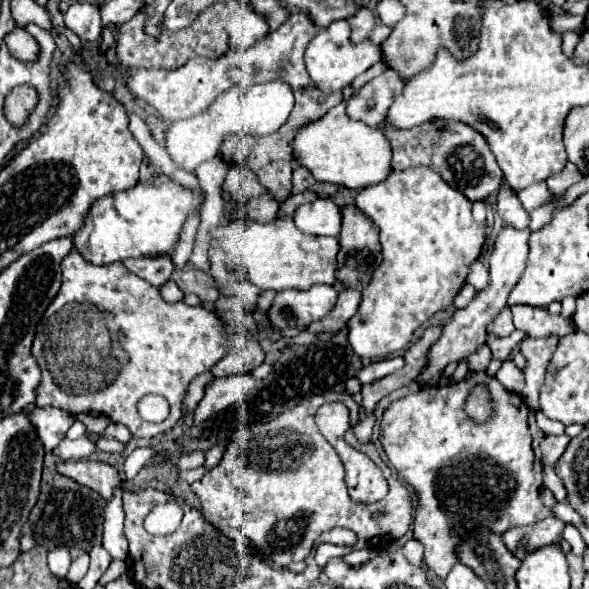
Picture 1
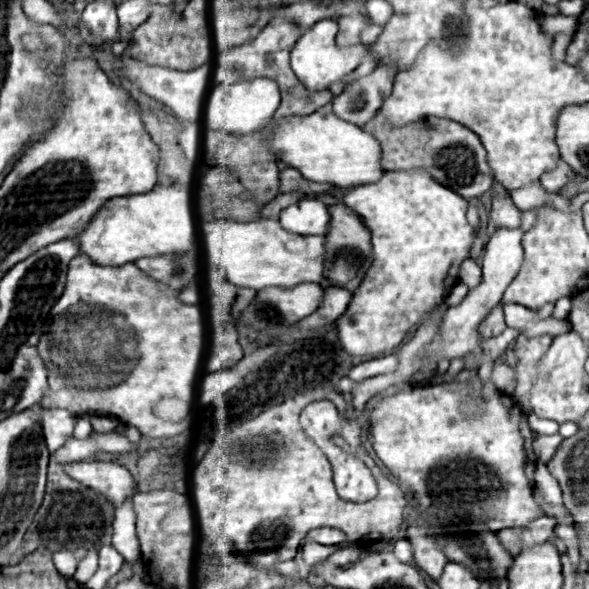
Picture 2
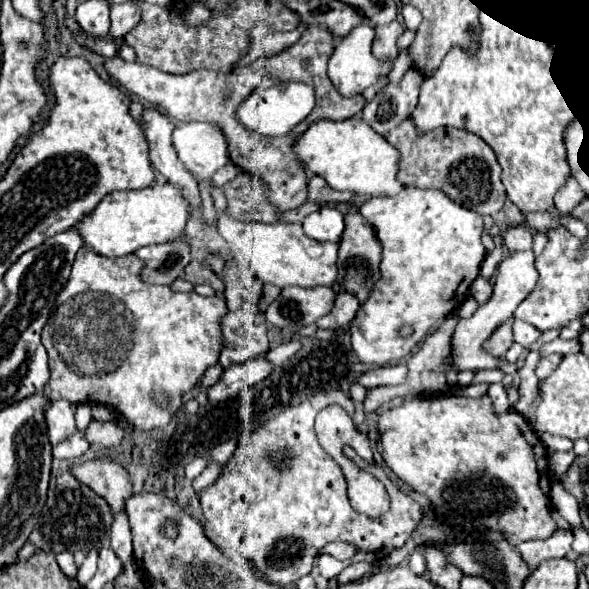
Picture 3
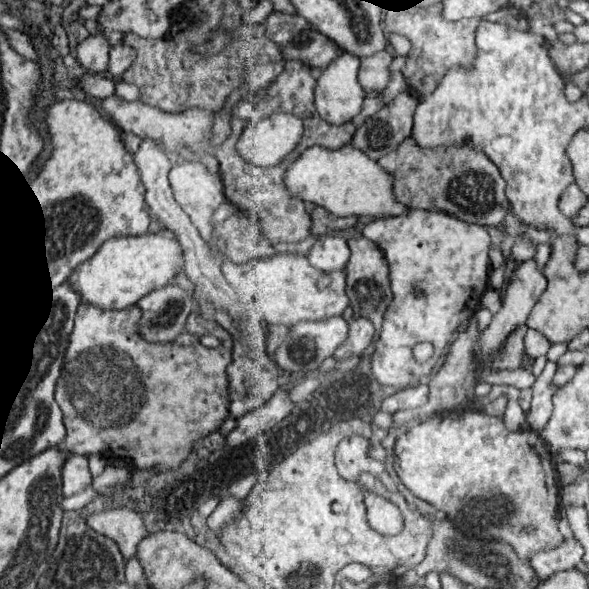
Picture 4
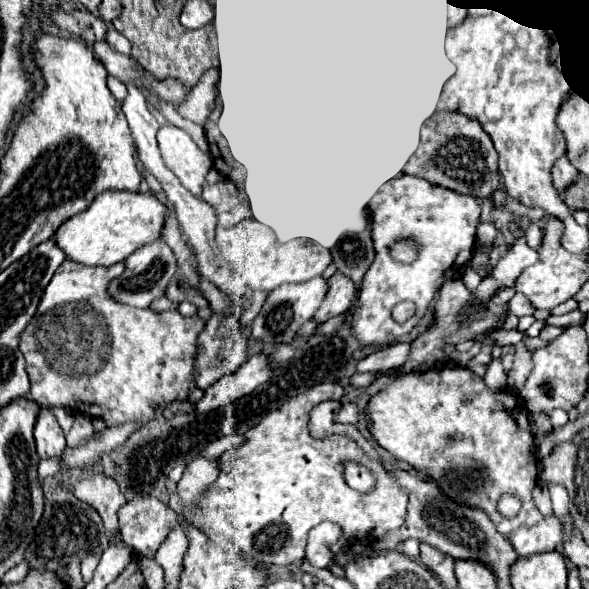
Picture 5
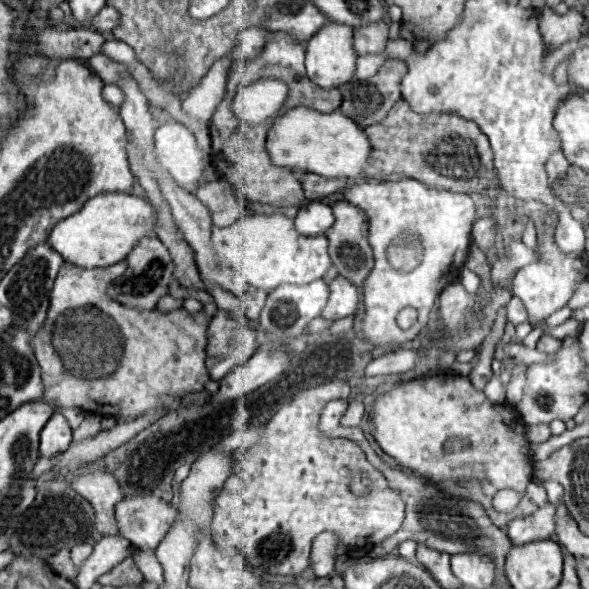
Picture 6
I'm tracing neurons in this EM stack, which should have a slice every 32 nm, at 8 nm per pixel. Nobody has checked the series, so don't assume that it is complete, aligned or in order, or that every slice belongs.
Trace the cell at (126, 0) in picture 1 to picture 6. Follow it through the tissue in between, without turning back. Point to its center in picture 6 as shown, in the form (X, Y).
(107, 19)

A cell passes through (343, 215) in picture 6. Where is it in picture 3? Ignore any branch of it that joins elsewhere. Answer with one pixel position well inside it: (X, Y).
(360, 254)

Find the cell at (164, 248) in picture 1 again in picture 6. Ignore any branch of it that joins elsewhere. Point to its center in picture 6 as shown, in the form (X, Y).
(103, 232)

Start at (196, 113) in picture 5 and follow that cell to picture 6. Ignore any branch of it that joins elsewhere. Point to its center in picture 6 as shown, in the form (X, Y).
(211, 92)

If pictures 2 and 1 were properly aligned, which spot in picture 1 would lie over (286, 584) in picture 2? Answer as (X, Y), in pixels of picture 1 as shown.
(300, 585)

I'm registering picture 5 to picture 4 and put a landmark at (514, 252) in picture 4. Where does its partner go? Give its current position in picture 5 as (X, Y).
(505, 227)

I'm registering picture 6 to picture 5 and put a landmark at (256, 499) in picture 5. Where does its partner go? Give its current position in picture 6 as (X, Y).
(263, 504)

